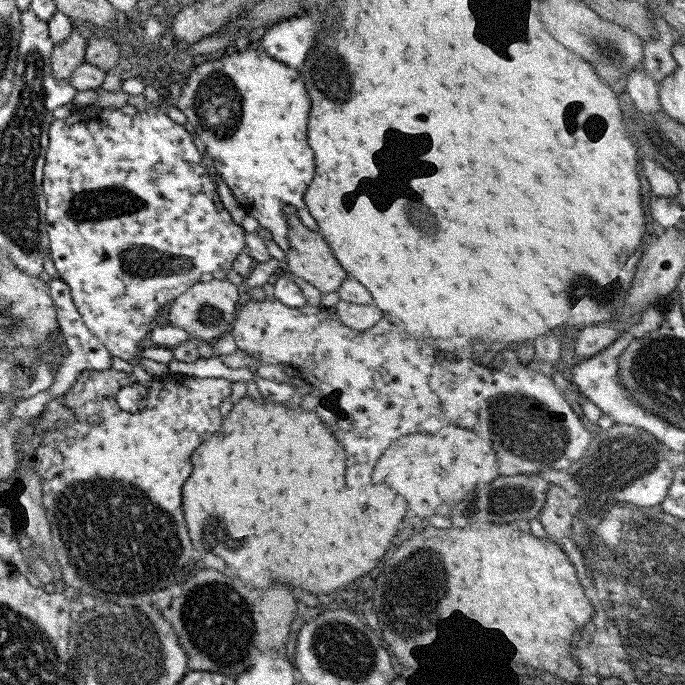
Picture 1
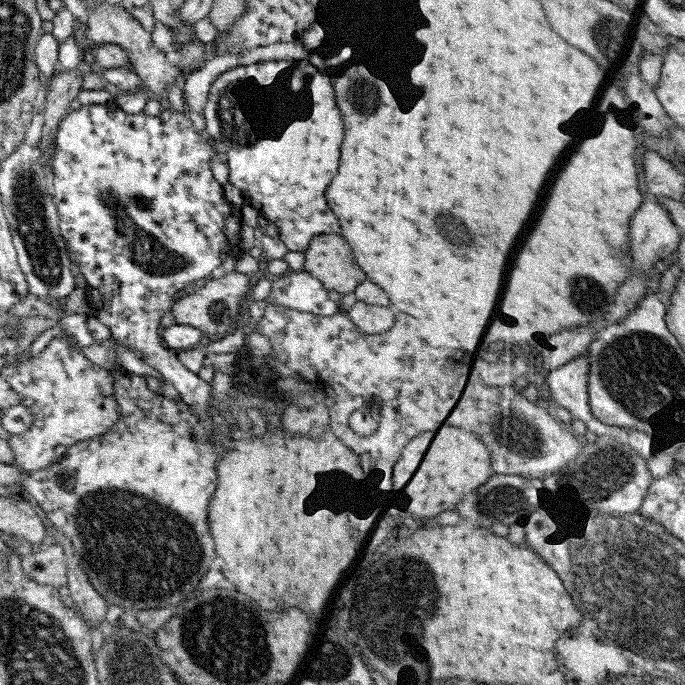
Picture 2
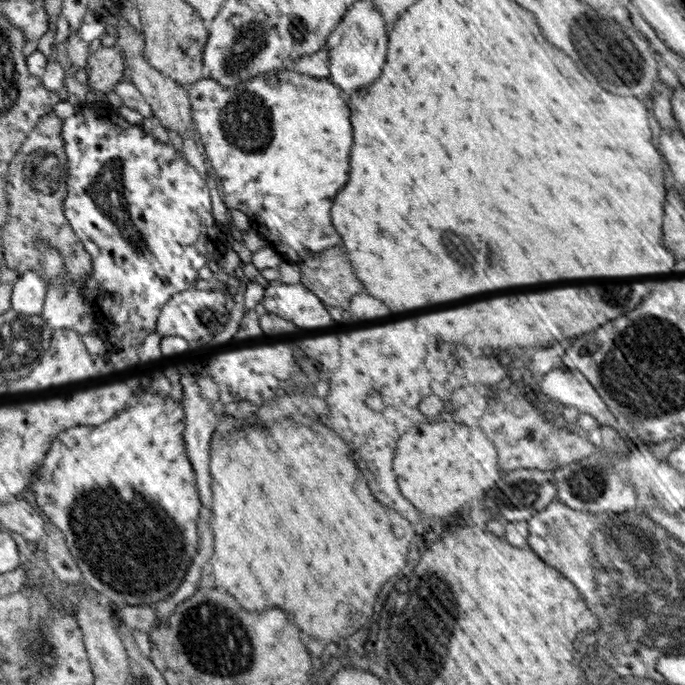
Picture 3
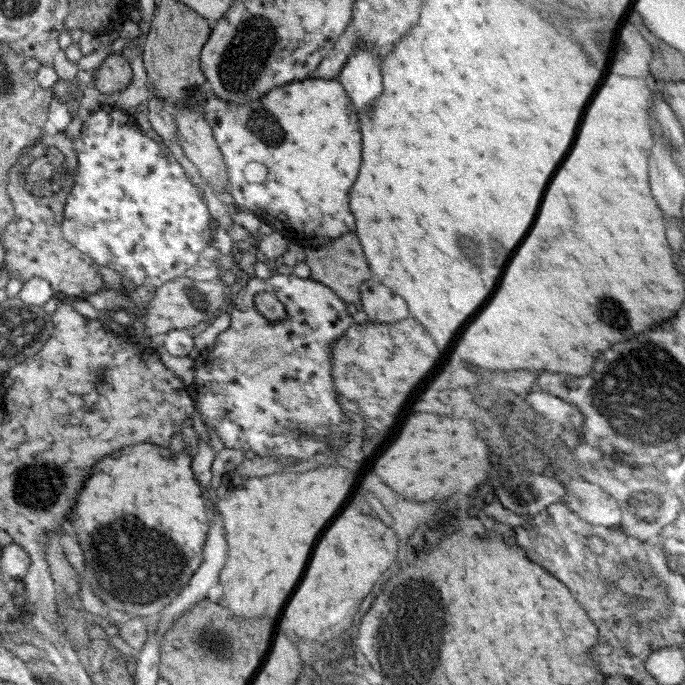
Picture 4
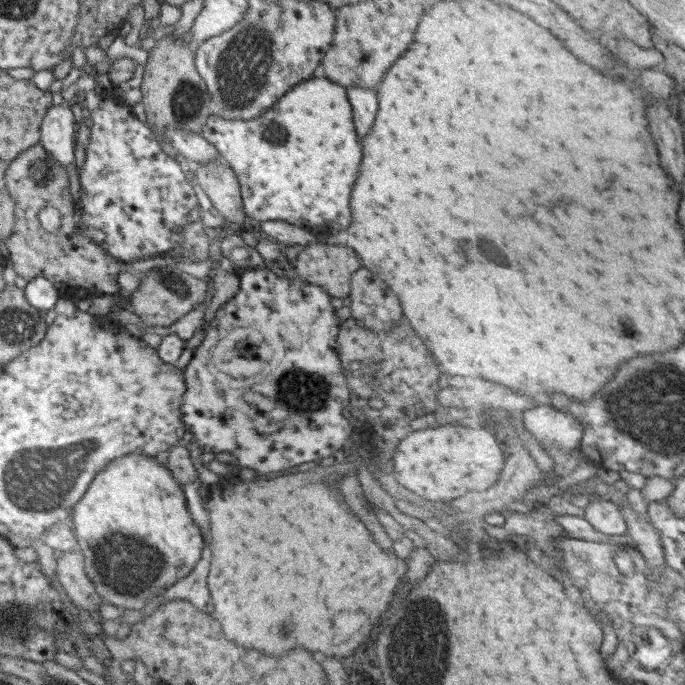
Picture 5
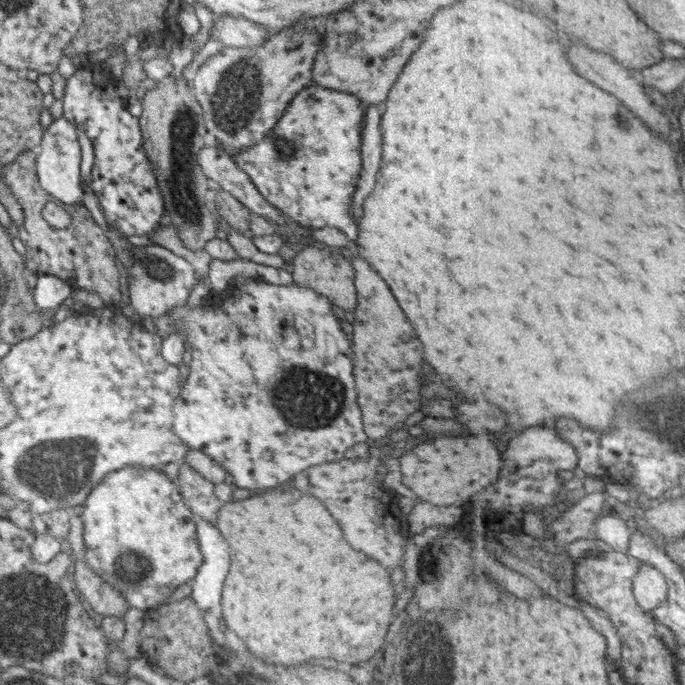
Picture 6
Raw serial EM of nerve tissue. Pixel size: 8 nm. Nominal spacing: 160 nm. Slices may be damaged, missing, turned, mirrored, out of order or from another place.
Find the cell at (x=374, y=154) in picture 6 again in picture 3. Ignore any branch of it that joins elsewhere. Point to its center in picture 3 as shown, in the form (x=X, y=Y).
(x=357, y=50)

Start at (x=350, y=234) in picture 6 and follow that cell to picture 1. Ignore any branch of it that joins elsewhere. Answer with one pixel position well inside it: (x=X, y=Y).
(x=249, y=113)

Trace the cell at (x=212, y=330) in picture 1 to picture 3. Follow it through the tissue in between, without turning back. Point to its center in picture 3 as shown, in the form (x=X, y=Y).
(x=196, y=314)

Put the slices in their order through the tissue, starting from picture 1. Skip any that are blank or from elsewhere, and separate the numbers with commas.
1, 2, 3, 4, 5, 6

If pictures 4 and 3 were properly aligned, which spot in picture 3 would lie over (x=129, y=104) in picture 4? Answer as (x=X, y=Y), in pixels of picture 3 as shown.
(x=124, y=108)

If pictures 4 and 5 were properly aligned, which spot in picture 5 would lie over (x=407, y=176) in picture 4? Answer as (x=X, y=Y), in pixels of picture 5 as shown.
(x=399, y=171)

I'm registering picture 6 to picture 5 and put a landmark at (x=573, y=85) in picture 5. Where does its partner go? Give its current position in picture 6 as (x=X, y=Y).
(x=569, y=87)

